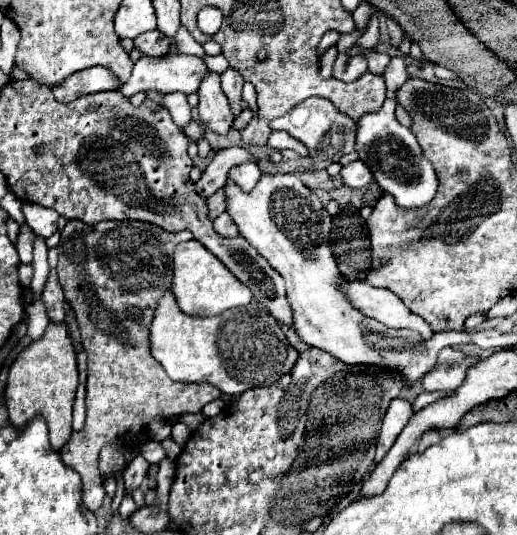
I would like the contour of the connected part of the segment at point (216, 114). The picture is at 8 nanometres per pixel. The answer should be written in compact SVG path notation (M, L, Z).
M208 73L198 89L198 97L200 97L198 115L200 115L200 121L204 123L204 127L212 129L214 133L226 135L232 129L234 115L230 111L226 95L222 93L220 75Z

